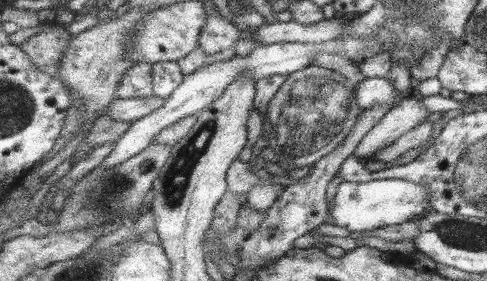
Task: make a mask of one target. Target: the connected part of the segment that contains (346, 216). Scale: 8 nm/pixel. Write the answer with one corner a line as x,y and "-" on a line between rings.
380,179
370,182
343,181
331,202
334,225
349,231
373,231
382,227
403,225
418,221
429,209
433,209
433,193
427,185
419,185
407,179

